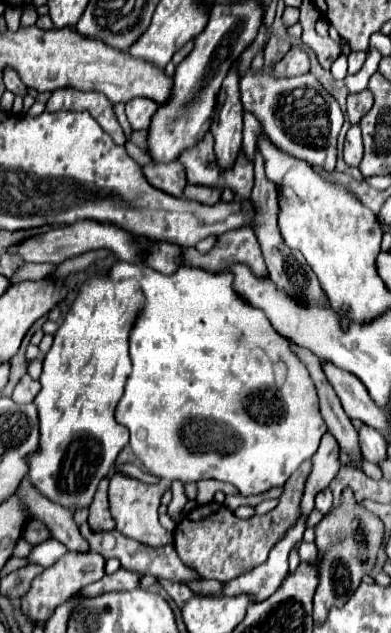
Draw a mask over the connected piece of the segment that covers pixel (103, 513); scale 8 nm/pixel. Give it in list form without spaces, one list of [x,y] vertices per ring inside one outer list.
[[[103,478],[103,482],[99,484],[99,490],[95,494],[95,500],[89,506],[89,526],[93,530],[113,530],[115,528],[115,522],[109,514],[107,486],[109,486],[109,478]]]

